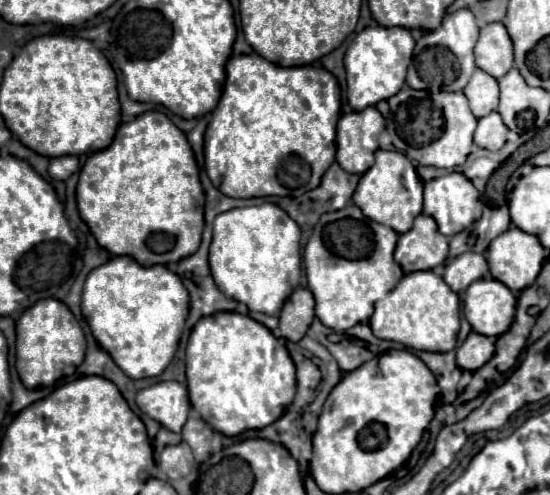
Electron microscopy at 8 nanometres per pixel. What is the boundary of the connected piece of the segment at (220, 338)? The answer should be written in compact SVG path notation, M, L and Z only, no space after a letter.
M215 313L203 317L189 335L185 363L191 407L211 429L227 437L275 423L295 395L295 365L285 345L247 315Z

